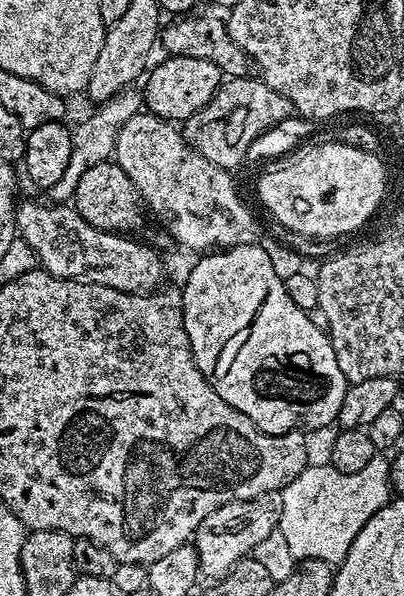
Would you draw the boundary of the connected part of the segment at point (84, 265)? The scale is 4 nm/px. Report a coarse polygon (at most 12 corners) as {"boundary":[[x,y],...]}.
{"boundary":[[21,202],[19,234],[59,279],[151,293],[164,263],[72,205]]}

